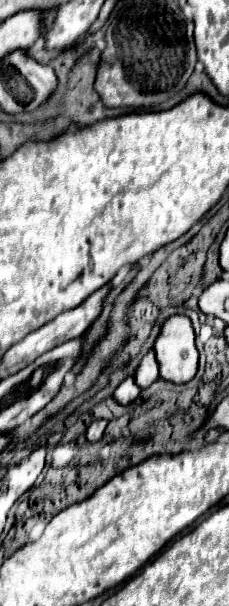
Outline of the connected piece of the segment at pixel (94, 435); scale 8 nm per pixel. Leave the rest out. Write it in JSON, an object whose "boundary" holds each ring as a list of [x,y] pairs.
{"boundary":[[[100,419],[100,421],[92,421],[92,423],[88,425],[88,429],[86,429],[86,439],[88,439],[90,443],[100,441],[102,435],[104,435],[106,425],[108,425],[108,421],[104,421],[104,419]]]}

